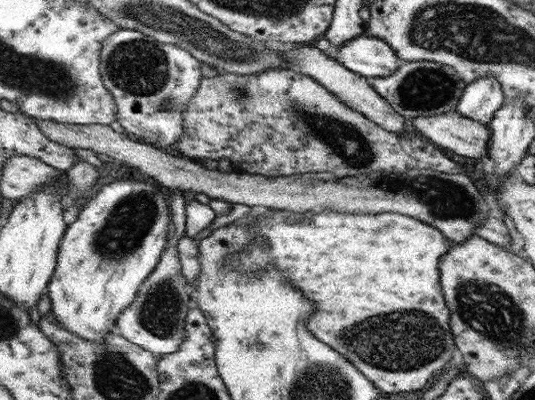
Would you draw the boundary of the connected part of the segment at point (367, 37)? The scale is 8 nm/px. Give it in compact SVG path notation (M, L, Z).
M368 33L353 37L337 48L337 60L351 72L374 79L389 77L401 64L390 43Z

